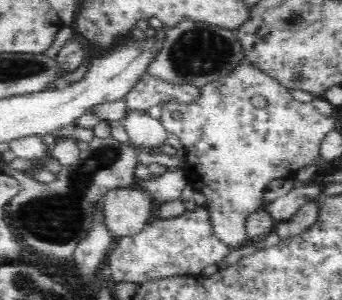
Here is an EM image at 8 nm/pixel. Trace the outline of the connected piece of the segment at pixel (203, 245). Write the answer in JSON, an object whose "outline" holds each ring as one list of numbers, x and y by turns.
{"outline":[[197,206,172,219,154,220,146,223,134,235,120,236,118,244,107,253,107,265,112,281,144,283,174,275,200,274,208,265,214,265,230,251,230,247,218,241,211,233,207,221,207,209]]}

